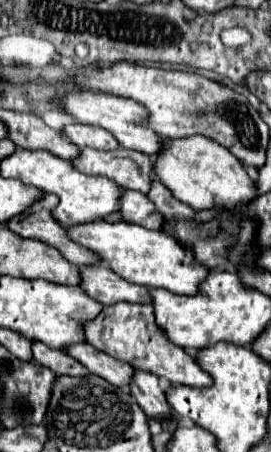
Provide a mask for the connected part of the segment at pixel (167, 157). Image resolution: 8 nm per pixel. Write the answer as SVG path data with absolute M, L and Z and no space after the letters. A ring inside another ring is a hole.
M190 135L180 139L166 137L162 141L162 151L152 159L154 175L172 191L176 199L190 203L194 209L232 209L238 203L254 199L254 181L244 171L242 163L222 149L214 139L204 139L202 135Z

